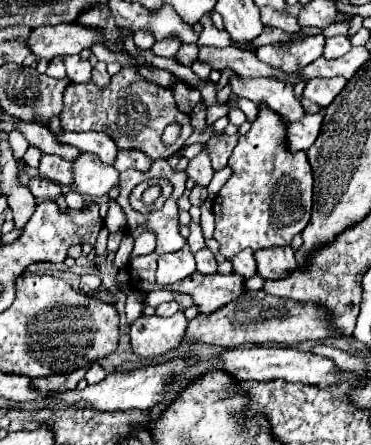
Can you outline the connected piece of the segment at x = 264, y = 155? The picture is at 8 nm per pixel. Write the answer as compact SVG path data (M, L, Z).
M260 104L250 132L240 136L230 156L228 164L234 172L214 202L214 240L218 240L220 254L226 258L234 258L244 248L288 246L292 236L300 234L310 220L312 168L306 152L288 152L288 148L284 148L284 128L286 120L266 104Z

